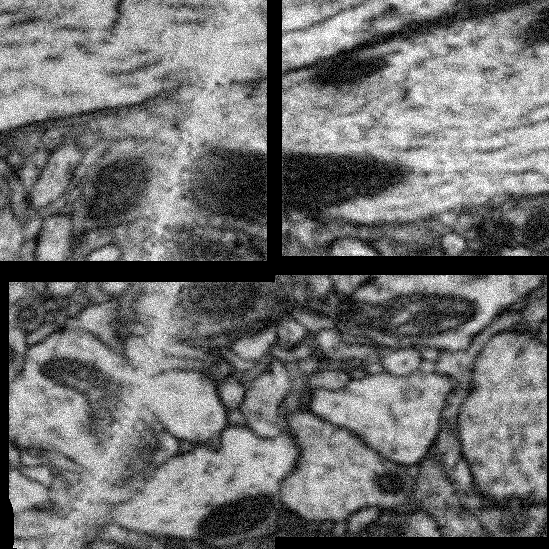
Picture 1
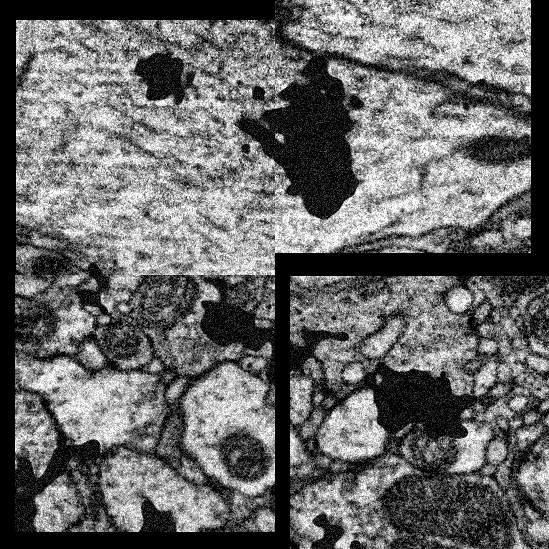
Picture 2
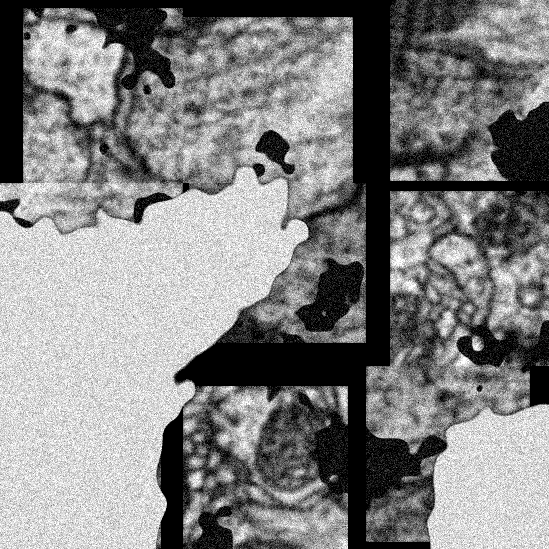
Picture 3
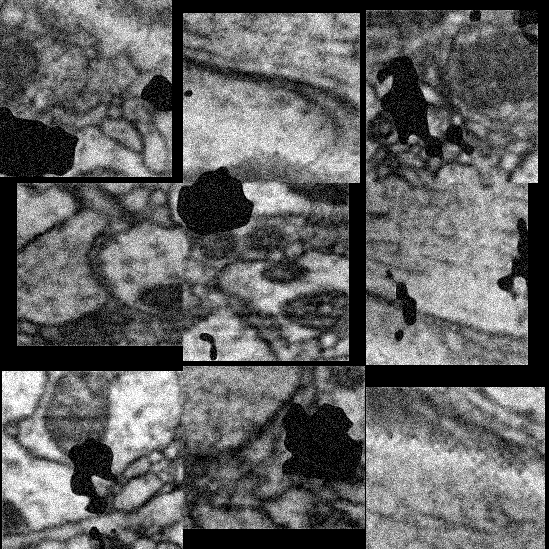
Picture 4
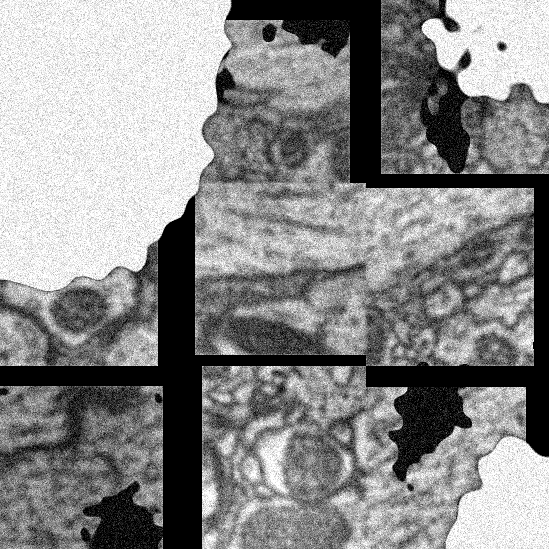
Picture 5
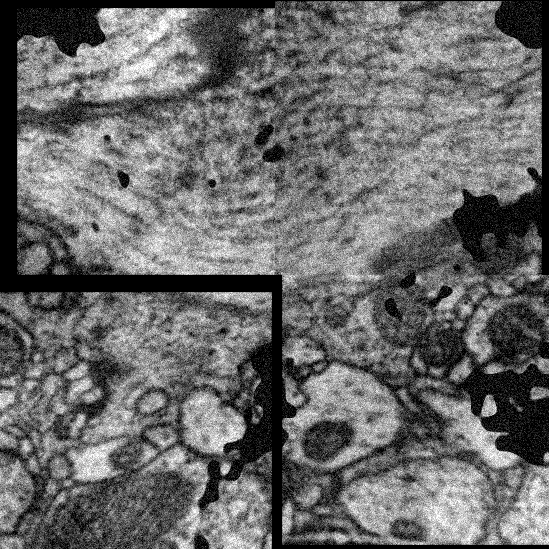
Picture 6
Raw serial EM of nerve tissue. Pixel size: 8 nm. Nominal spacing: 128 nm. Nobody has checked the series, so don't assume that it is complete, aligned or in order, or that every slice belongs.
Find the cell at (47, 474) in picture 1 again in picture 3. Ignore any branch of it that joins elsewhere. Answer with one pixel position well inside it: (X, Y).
(194, 480)

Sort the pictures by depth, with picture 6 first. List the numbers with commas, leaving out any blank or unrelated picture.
6, 2, 5, 3, 1, 4

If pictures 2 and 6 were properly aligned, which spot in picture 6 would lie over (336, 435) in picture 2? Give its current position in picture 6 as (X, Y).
(226, 427)

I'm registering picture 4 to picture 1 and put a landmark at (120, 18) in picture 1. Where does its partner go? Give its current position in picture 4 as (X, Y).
(391, 215)

